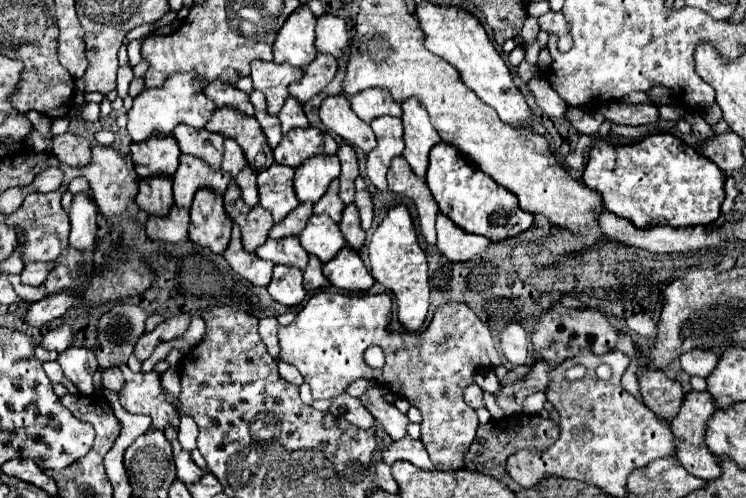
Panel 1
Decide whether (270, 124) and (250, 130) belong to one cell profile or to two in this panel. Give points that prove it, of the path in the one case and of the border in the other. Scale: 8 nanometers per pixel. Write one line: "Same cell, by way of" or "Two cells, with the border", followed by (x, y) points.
Two cells, with the border (255, 115), (255, 118), (257, 118), (258, 123), (261, 125), (262, 131), (265, 133), (266, 143), (269, 143), (269, 146), (273, 149)

